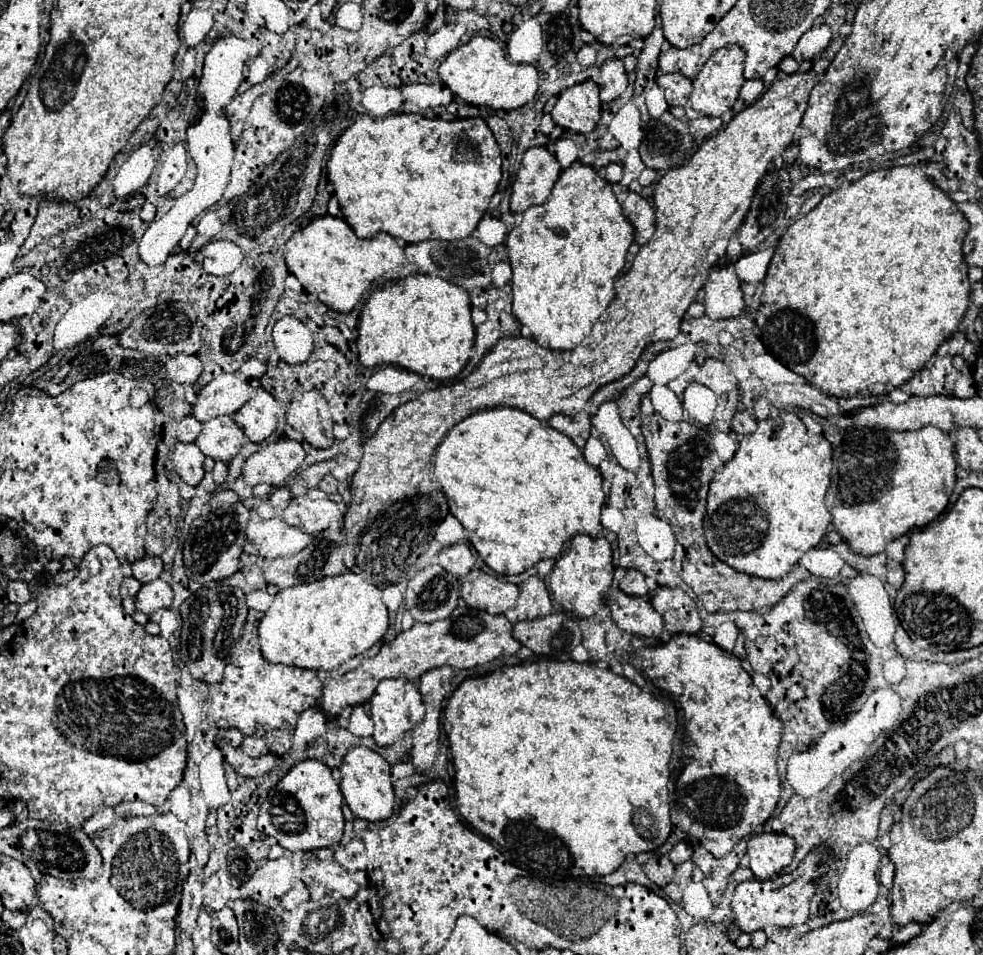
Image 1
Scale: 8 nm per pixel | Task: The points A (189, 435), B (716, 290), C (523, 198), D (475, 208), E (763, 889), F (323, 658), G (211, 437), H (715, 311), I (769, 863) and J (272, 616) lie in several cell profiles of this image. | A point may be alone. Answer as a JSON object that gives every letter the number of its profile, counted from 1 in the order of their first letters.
{"A":1,"B":2,"C":3,"D":4,"E":5,"F":6,"G":7,"H":2,"I":8,"J":6}

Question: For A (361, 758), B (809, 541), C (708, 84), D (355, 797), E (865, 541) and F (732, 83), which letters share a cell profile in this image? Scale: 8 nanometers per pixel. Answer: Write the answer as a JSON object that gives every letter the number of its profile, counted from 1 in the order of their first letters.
{"A":1,"B":2,"C":3,"D":1,"E":4,"F":3}

